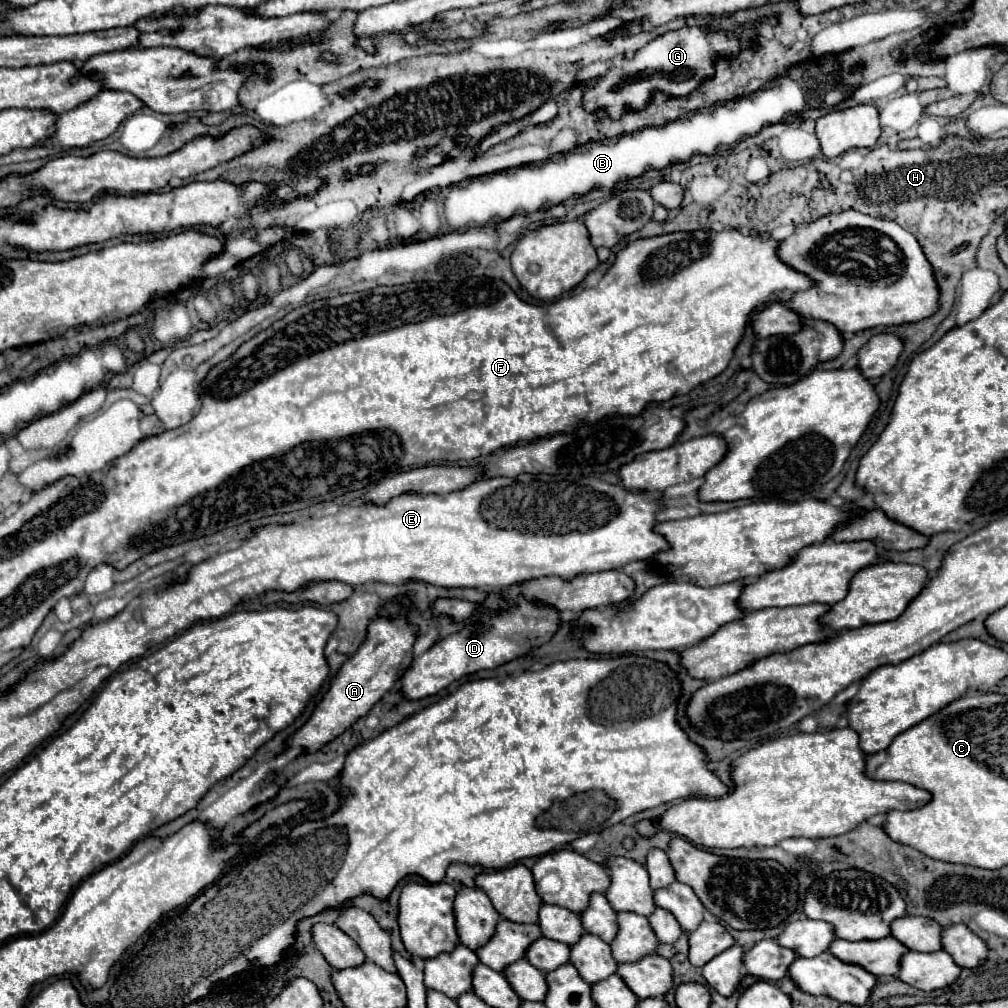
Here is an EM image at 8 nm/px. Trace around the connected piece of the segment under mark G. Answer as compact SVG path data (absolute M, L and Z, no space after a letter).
M683 26L681 30L667 32L651 40L633 58L623 62L623 68L609 68L607 74L595 86L583 86L585 110L605 108L611 118L619 118L629 104L633 110L641 110L651 100L651 90L661 90L671 96L687 96L705 78L713 74L713 58L731 56L739 52L739 40L723 32L705 32L705 28Z

